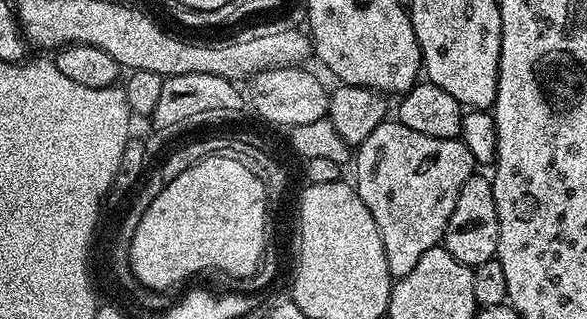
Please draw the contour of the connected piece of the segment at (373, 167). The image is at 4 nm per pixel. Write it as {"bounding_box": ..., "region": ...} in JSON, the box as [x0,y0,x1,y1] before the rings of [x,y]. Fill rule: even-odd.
{"bounding_box":[356,120,476,279],"region":[[[397,120],[379,124],[357,147],[356,158],[357,154],[358,195],[376,220],[391,279],[403,278],[416,268],[424,252],[443,241],[456,196],[475,173],[476,161],[458,138],[424,136],[424,132],[412,132]]]}

